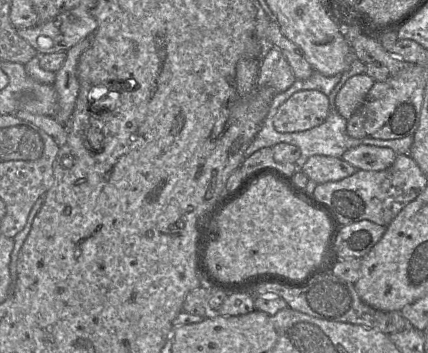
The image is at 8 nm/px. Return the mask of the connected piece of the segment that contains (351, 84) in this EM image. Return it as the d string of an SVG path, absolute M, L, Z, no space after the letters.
M365 73L354 75L346 81L335 98L336 109L344 119L350 119L362 105L374 82Z

